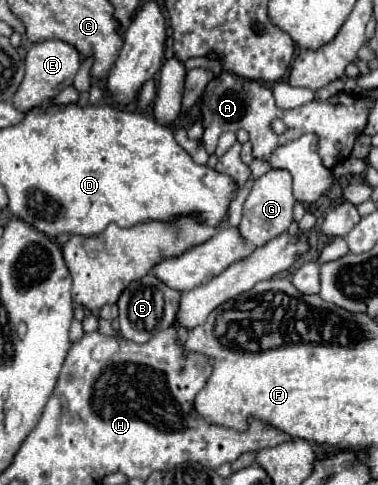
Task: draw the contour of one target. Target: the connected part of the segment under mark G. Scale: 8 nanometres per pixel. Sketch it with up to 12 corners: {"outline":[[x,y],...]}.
{"outline":[[291,173],[259,177],[243,205],[241,235],[253,245],[293,221]]}

